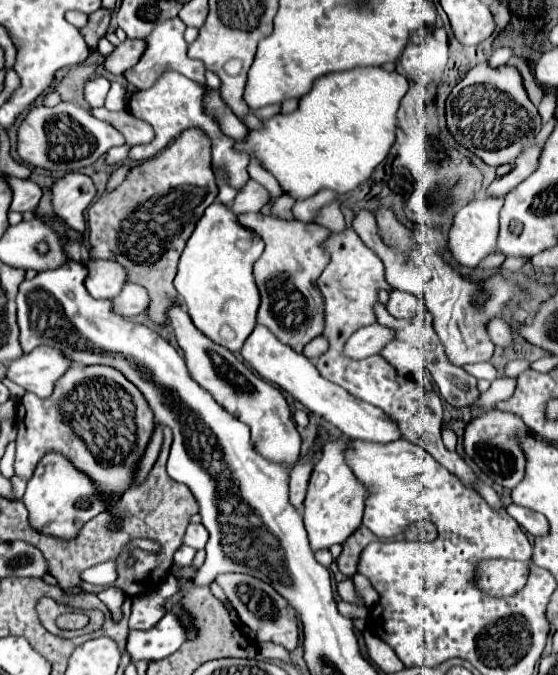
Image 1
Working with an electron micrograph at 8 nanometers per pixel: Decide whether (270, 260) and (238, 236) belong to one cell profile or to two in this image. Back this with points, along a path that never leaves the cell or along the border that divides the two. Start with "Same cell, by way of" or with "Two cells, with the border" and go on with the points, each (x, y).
Two cells, with the border (238, 215), (240, 224), (249, 228), (252, 232), (256, 232), (265, 244), (262, 255), (255, 261), (253, 267), (254, 280), (260, 295), (257, 323)

